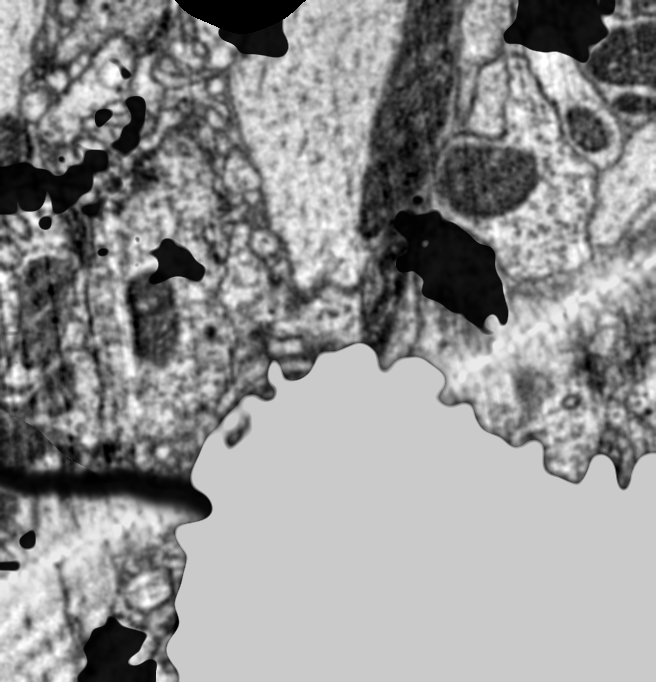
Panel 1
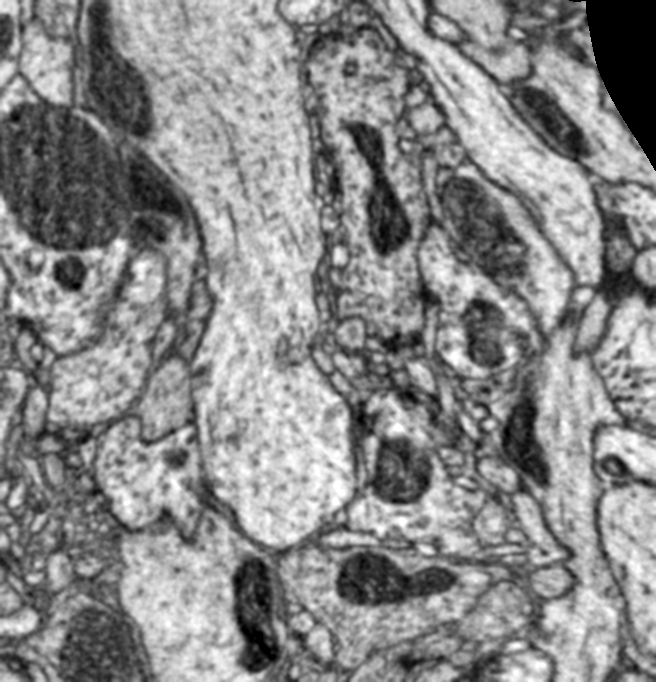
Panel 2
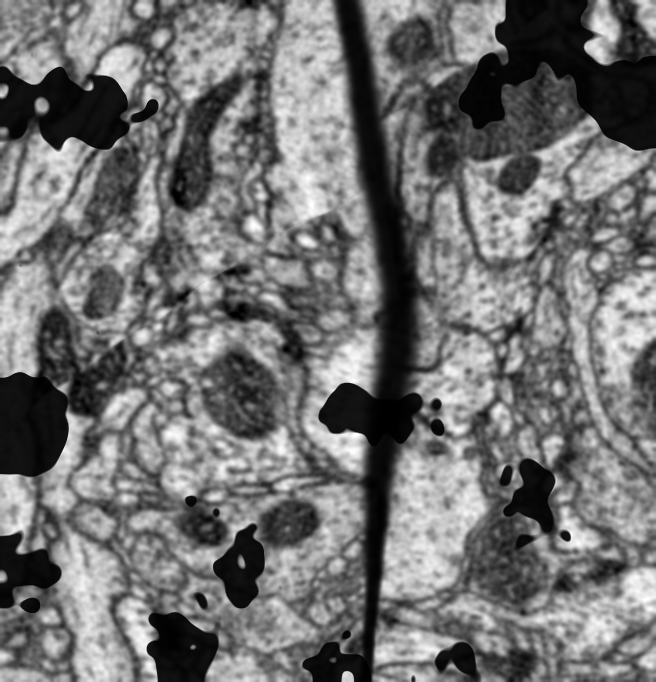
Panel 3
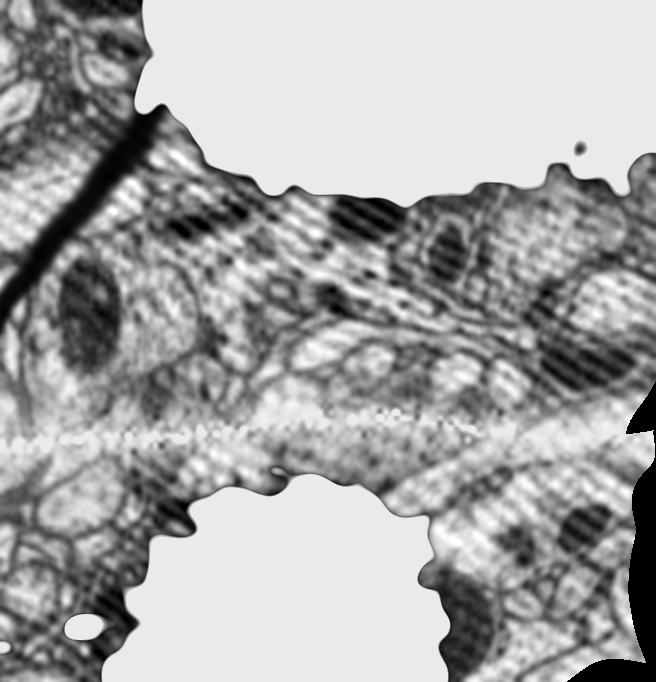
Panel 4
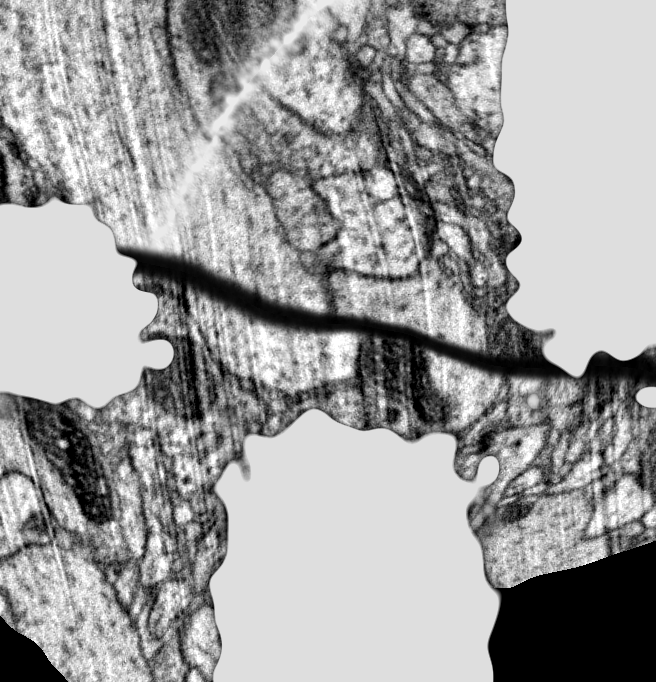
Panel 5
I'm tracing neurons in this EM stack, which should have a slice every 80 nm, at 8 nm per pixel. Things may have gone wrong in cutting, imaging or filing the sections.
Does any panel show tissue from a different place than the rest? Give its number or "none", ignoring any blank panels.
4

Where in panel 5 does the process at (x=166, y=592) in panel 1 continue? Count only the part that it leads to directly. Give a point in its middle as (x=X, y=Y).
(x=173, y=599)

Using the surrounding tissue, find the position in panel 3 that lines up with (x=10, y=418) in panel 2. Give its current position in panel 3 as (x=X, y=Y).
(x=574, y=300)

